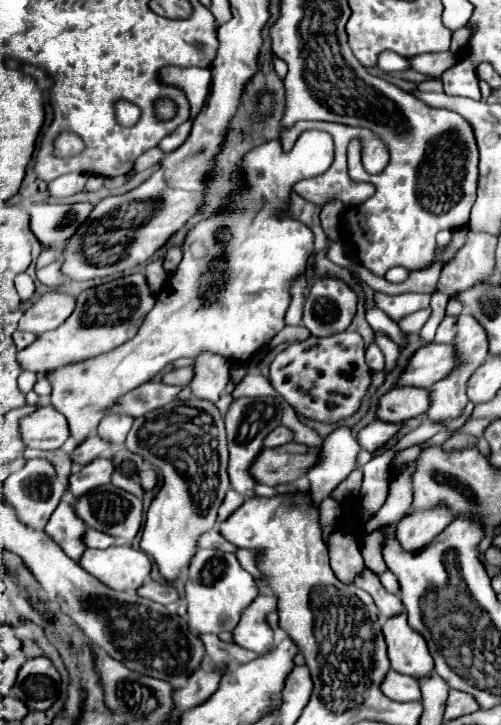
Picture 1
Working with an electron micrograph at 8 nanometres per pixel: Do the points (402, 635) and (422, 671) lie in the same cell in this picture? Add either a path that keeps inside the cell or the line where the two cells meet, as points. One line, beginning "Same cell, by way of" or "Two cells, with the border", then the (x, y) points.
Same cell, by way of (410, 654)

